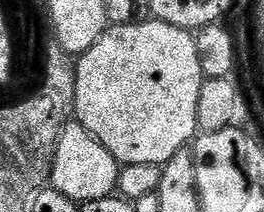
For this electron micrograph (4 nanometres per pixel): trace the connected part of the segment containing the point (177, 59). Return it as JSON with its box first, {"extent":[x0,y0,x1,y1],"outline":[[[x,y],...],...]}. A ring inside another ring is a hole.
{"extent":[75,21,203,165],"outline":[[[146,21],[131,25],[110,26],[95,41],[95,45],[76,60],[75,81],[76,122],[83,124],[90,133],[111,152],[118,163],[124,165],[164,165],[179,149],[189,147],[197,129],[199,89],[203,82],[197,40],[182,27],[160,21]]]}

